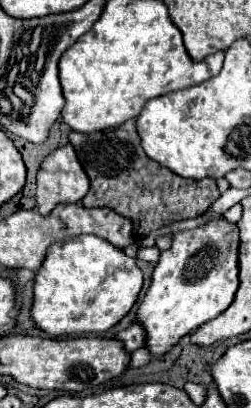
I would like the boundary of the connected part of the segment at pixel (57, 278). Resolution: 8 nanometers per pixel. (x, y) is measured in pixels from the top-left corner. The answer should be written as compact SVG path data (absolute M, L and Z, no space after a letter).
M95 235L53 243L33 279L31 319L53 337L103 333L115 327L135 305L143 287L137 261Z

